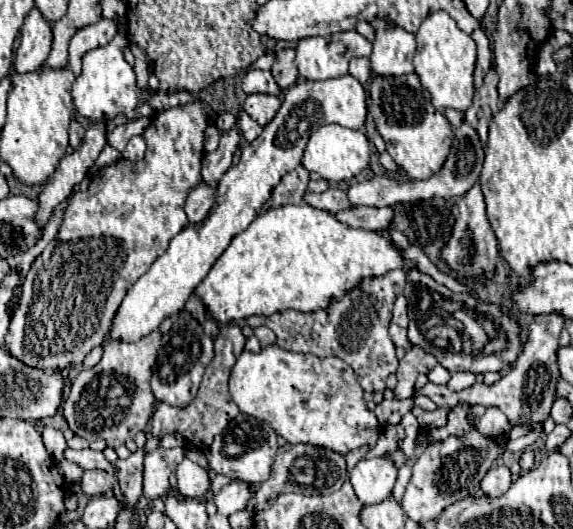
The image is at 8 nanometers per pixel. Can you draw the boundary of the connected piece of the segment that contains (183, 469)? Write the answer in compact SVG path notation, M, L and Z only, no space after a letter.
M187 457L177 467L177 481L179 481L179 493L187 497L201 497L211 489L209 471Z

